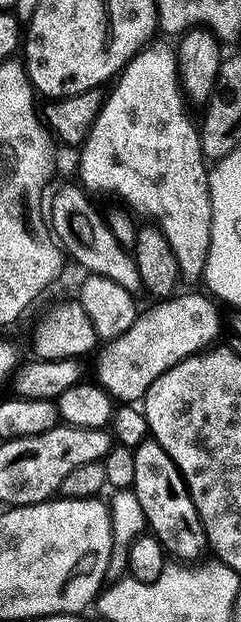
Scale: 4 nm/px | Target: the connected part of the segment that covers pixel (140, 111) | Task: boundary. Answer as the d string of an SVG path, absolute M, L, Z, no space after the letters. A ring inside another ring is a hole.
M159 43L149 45L147 49L142 50L142 52L140 52L139 55L137 55L128 66L126 66L119 77L115 78L111 89L112 94L110 92L107 94L104 106L101 108L101 113L98 115L97 121L94 123L92 130L89 131L87 141L84 142L82 148L79 150L79 184L92 195L101 193L104 197L121 197L121 199L124 200L138 216L145 217L145 219L148 220L145 222L151 223L155 228L162 231L162 235L166 235L170 247L174 247L174 255L178 259L181 278L183 278L185 282L199 282L206 271L206 263L208 262L208 256L210 255L210 243L212 242L212 188L208 182L210 169L206 164L204 148L200 142L200 131L197 122L192 122L192 117L188 114L190 101L185 94L184 86L181 84L180 67L177 61L177 50L173 48L173 46L159 45Z

